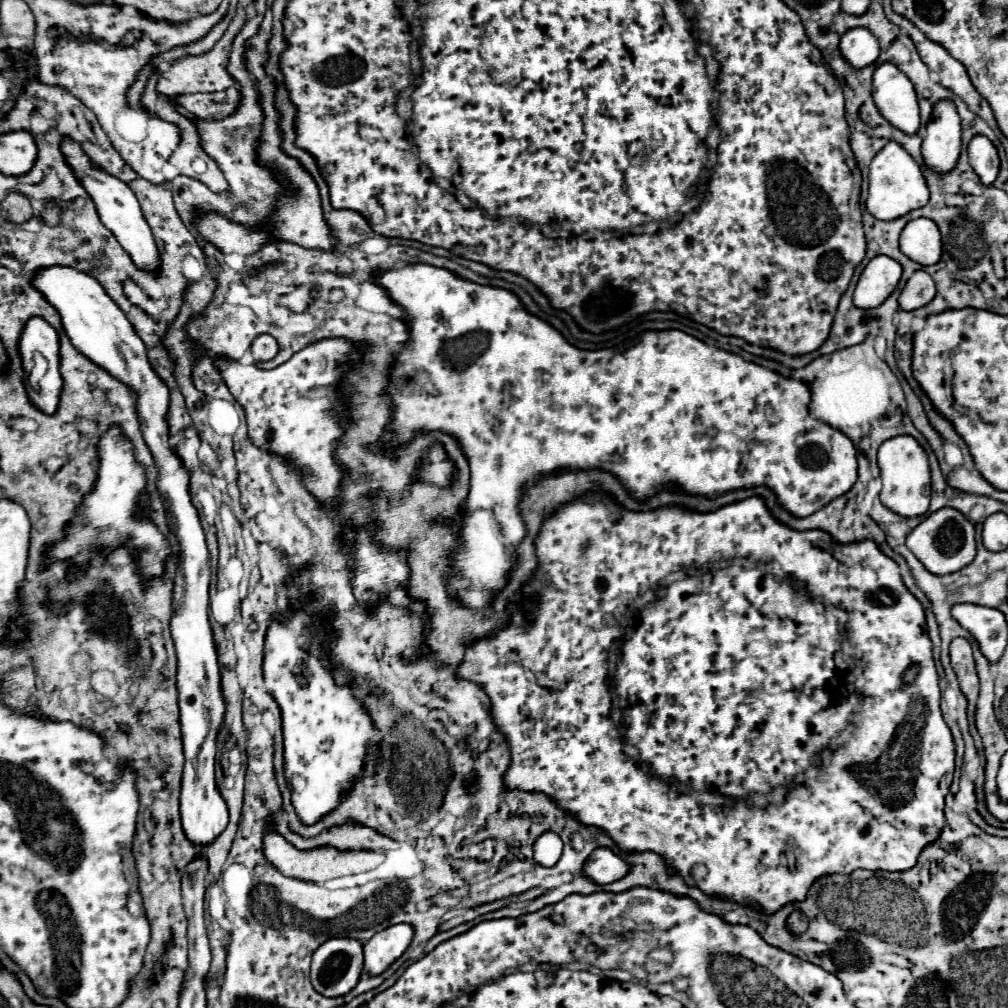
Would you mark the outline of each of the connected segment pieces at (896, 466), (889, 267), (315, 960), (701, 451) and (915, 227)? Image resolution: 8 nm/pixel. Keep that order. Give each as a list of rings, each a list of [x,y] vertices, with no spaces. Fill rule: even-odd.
[[[896,436],[886,440],[878,450],[878,466],[882,478],[880,500],[886,508],[900,516],[922,516],[930,506],[930,466],[928,454],[912,436]]]
[[[876,256],[868,262],[854,290],[854,304],[862,310],[880,306],[898,286],[902,266],[890,256]]]
[[[330,938],[312,956],[312,986],[324,996],[344,996],[364,972],[362,942]]]
[[[404,264],[394,270],[382,272],[378,276],[378,282],[380,282],[380,286],[384,286],[390,292],[392,300],[404,308],[406,318],[408,318],[406,324],[410,328],[410,340],[398,352],[400,362],[392,370],[392,374],[394,374],[392,390],[398,396],[394,396],[396,410],[394,410],[394,422],[392,422],[396,436],[392,436],[390,440],[408,442],[416,430],[444,430],[458,438],[464,454],[470,460],[472,476],[470,476],[470,496],[466,502],[468,512],[464,516],[462,548],[458,552],[452,580],[448,584],[448,592],[452,596],[458,596],[464,606],[482,610],[486,606],[486,602],[490,602],[494,592],[504,586],[504,574],[510,570],[510,564],[514,562],[514,556],[516,556],[514,546],[526,534],[522,518],[518,514],[520,488],[522,488],[522,484],[538,478],[540,474],[550,474],[558,468],[582,470],[582,468],[600,466],[604,470],[612,470],[612,474],[616,474],[620,478],[620,482],[632,492],[632,496],[636,496],[640,500],[648,498],[658,488],[662,488],[662,484],[668,484],[668,482],[680,484],[690,494],[706,494],[706,496],[718,496],[718,494],[734,490],[734,488],[750,488],[750,486],[764,484],[764,486],[770,486],[776,492],[778,502],[796,516],[808,516],[808,514],[820,510],[834,498],[846,494],[858,478],[856,448],[854,448],[852,440],[846,434],[840,434],[840,430],[828,426],[826,422],[816,422],[816,418],[812,418],[808,414],[810,394],[808,394],[806,382],[796,382],[794,378],[786,378],[770,368],[748,362],[738,354],[726,352],[716,346],[708,346],[702,340],[698,340],[682,330],[646,330],[642,334],[642,340],[624,352],[614,352],[614,354],[612,354],[612,350],[590,352],[590,350],[580,350],[580,348],[568,344],[568,340],[554,326],[540,320],[538,316],[532,316],[522,306],[518,296],[512,294],[510,290],[496,288],[496,286],[480,286],[476,282],[456,276],[454,272],[450,272],[446,268],[436,268],[436,266],[428,266],[428,264]],[[710,428],[712,428],[712,436],[706,434]]]
[[[916,218],[906,224],[900,234],[900,250],[914,262],[922,266],[932,266],[940,262],[942,238],[936,222],[930,218]]]

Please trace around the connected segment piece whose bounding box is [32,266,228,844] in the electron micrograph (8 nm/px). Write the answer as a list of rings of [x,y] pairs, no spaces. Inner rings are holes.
[[[46,268],[36,272],[32,286],[40,290],[46,300],[60,312],[62,326],[72,340],[72,344],[94,364],[110,372],[114,378],[124,382],[136,394],[136,410],[140,420],[140,432],[154,456],[158,468],[158,492],[164,500],[168,514],[168,528],[180,542],[178,566],[172,590],[172,640],[178,654],[178,706],[180,706],[180,726],[184,742],[184,776],[180,794],[180,814],[182,828],[192,842],[206,844],[212,842],[228,824],[226,802],[218,792],[214,776],[216,758],[216,738],[224,724],[226,700],[220,686],[220,664],[218,650],[212,636],[212,626],[208,620],[208,582],[210,582],[210,556],[206,548],[206,536],[200,524],[200,514],[192,504],[190,494],[190,470],[184,466],[182,458],[174,452],[170,442],[168,408],[170,392],[164,380],[152,370],[148,362],[148,350],[142,338],[132,330],[132,324],[124,312],[114,304],[106,290],[96,282],[96,278],[78,272],[74,268]]]

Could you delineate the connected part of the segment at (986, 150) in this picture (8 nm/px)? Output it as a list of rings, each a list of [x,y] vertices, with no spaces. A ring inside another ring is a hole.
[[[974,136],[968,144],[968,158],[970,166],[978,174],[978,178],[984,182],[984,186],[994,184],[1000,168],[1000,158],[994,148],[994,144],[986,136]]]

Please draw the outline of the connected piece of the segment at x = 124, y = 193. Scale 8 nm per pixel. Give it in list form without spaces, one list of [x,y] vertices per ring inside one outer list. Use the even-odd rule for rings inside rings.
[[[64,140],[62,152],[64,152],[66,162],[74,168],[74,174],[78,176],[78,180],[84,184],[86,192],[94,200],[102,224],[108,230],[112,230],[112,234],[116,236],[116,240],[120,242],[120,246],[130,254],[132,262],[136,266],[140,266],[140,270],[148,270],[148,274],[156,274],[156,270],[160,270],[160,254],[158,254],[158,248],[154,244],[152,230],[150,230],[148,222],[144,220],[144,214],[140,210],[140,204],[138,204],[134,192],[122,180],[118,180],[118,178],[106,174],[104,170],[92,166],[92,162],[88,160],[88,156],[82,152],[82,148],[76,142]]]

